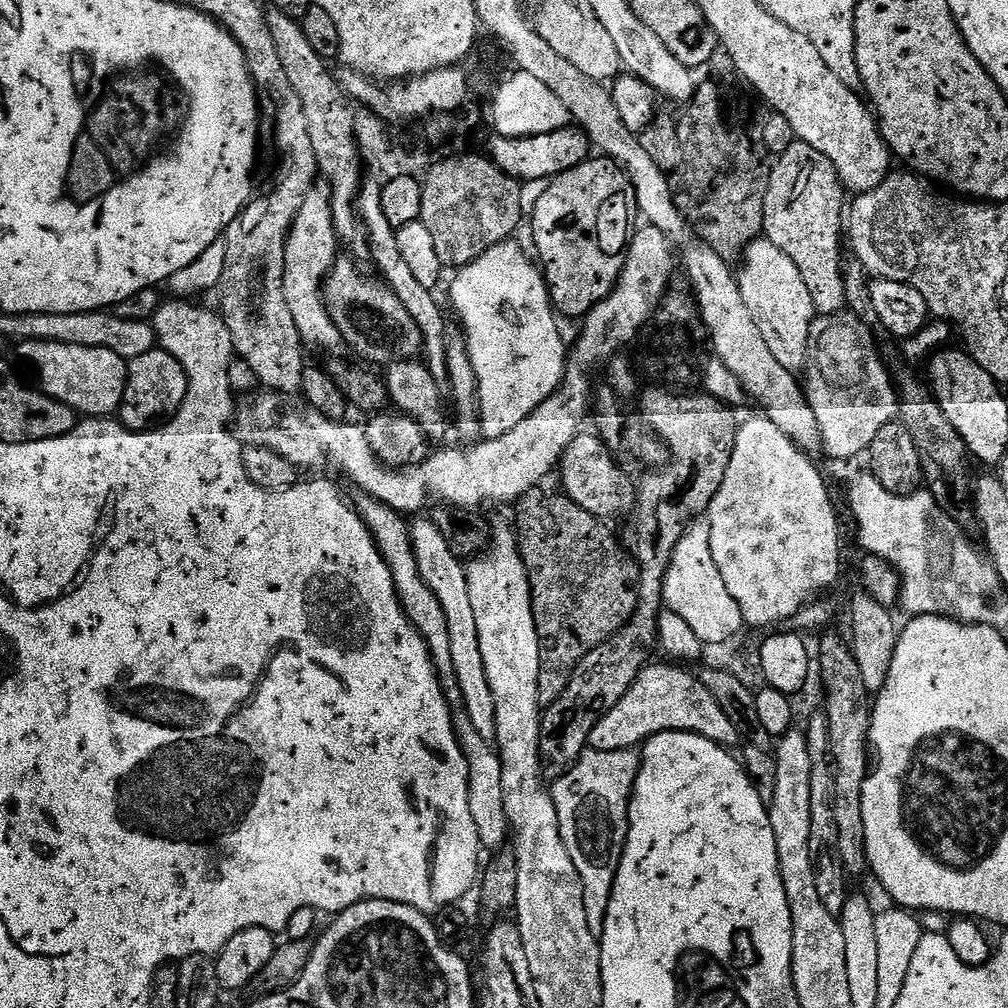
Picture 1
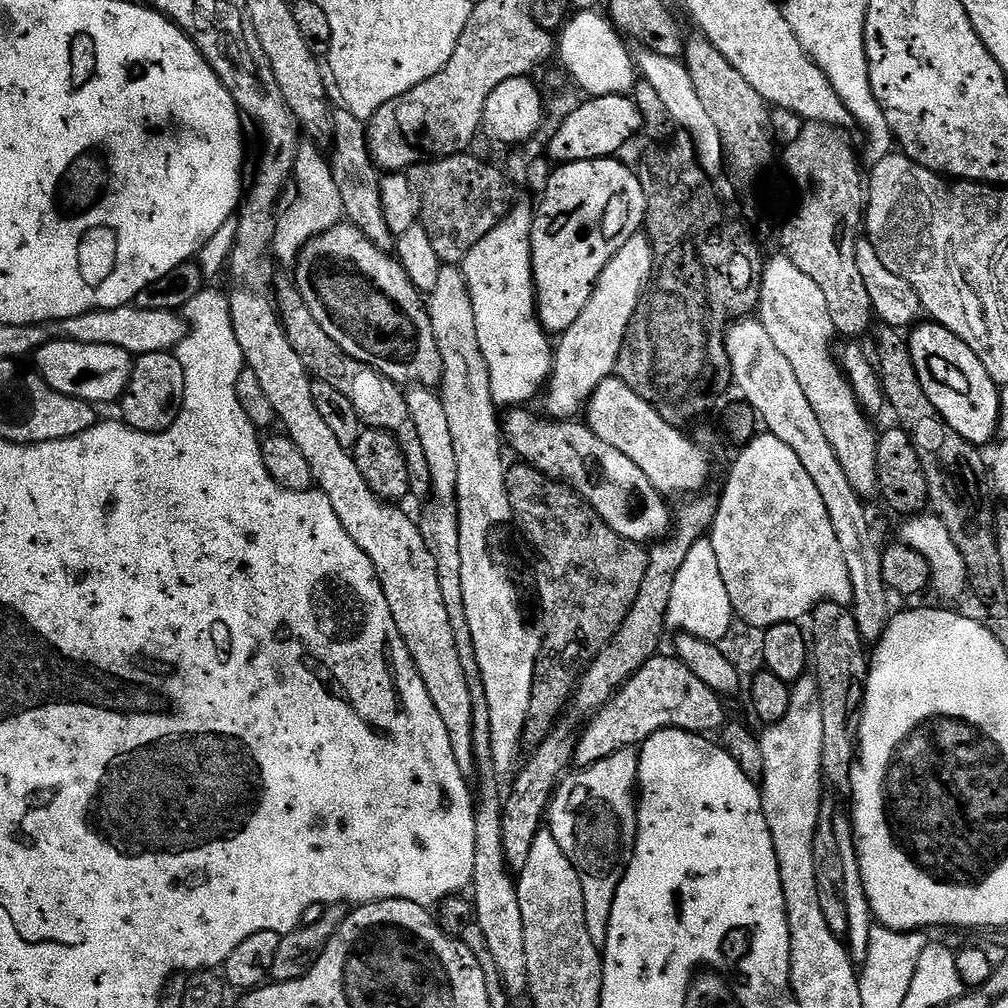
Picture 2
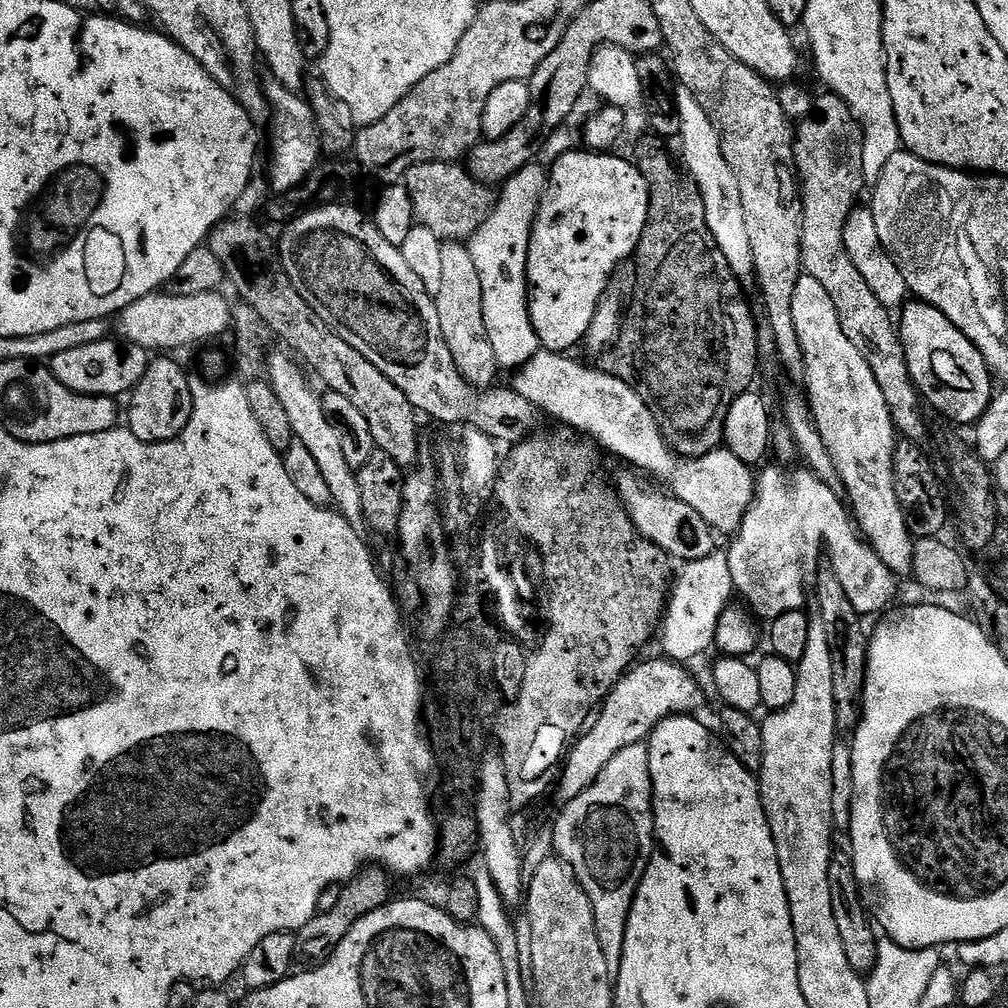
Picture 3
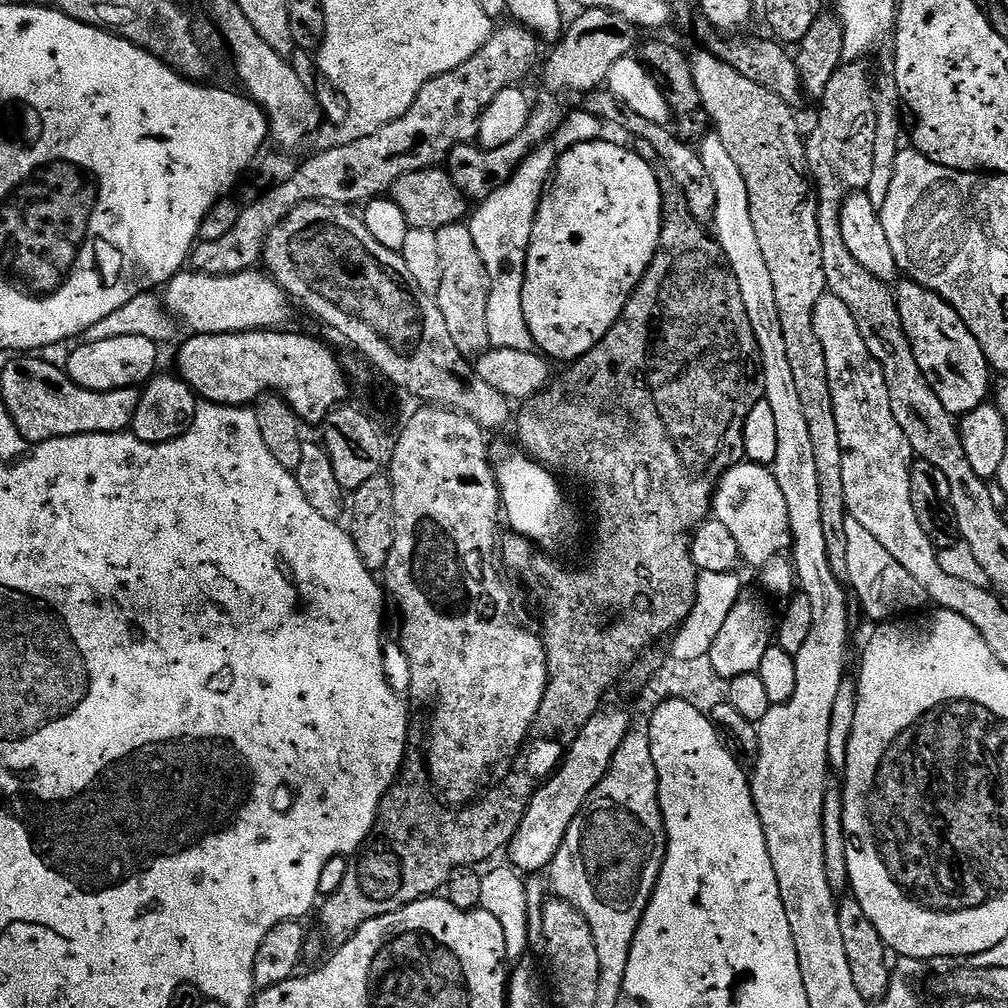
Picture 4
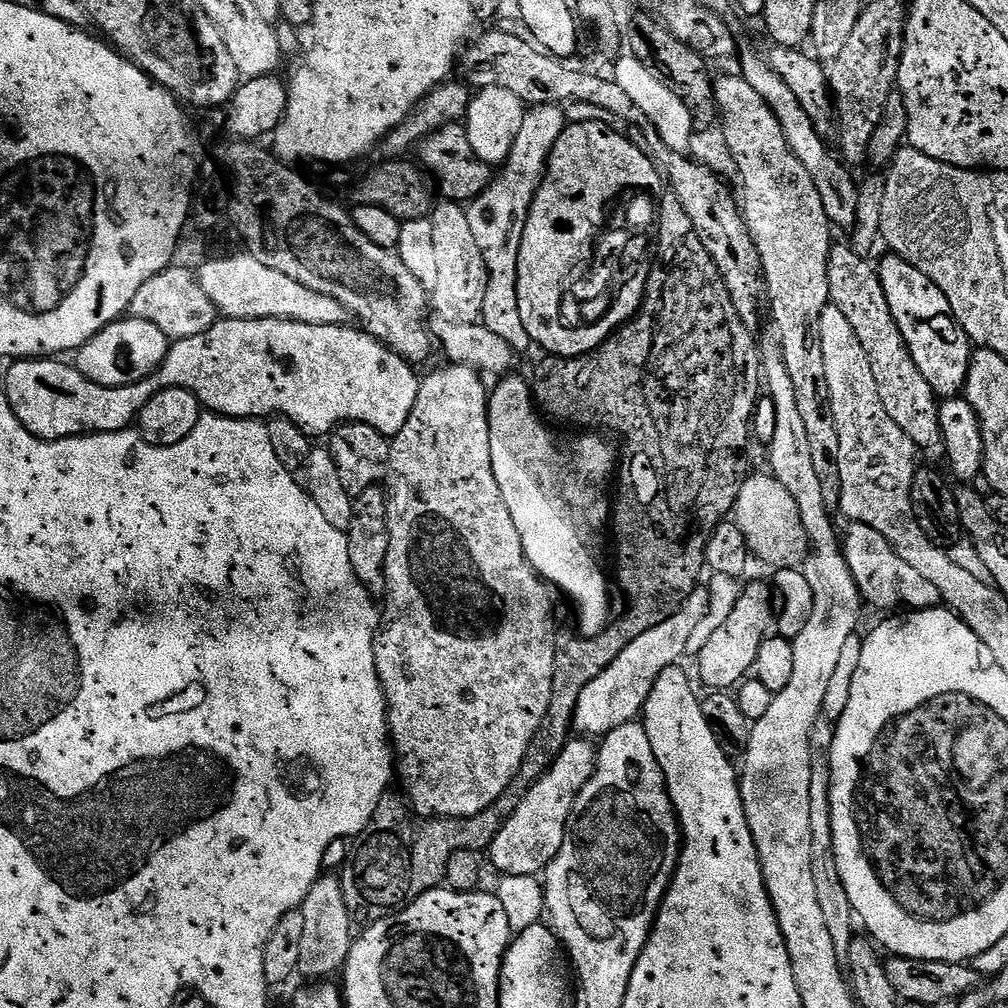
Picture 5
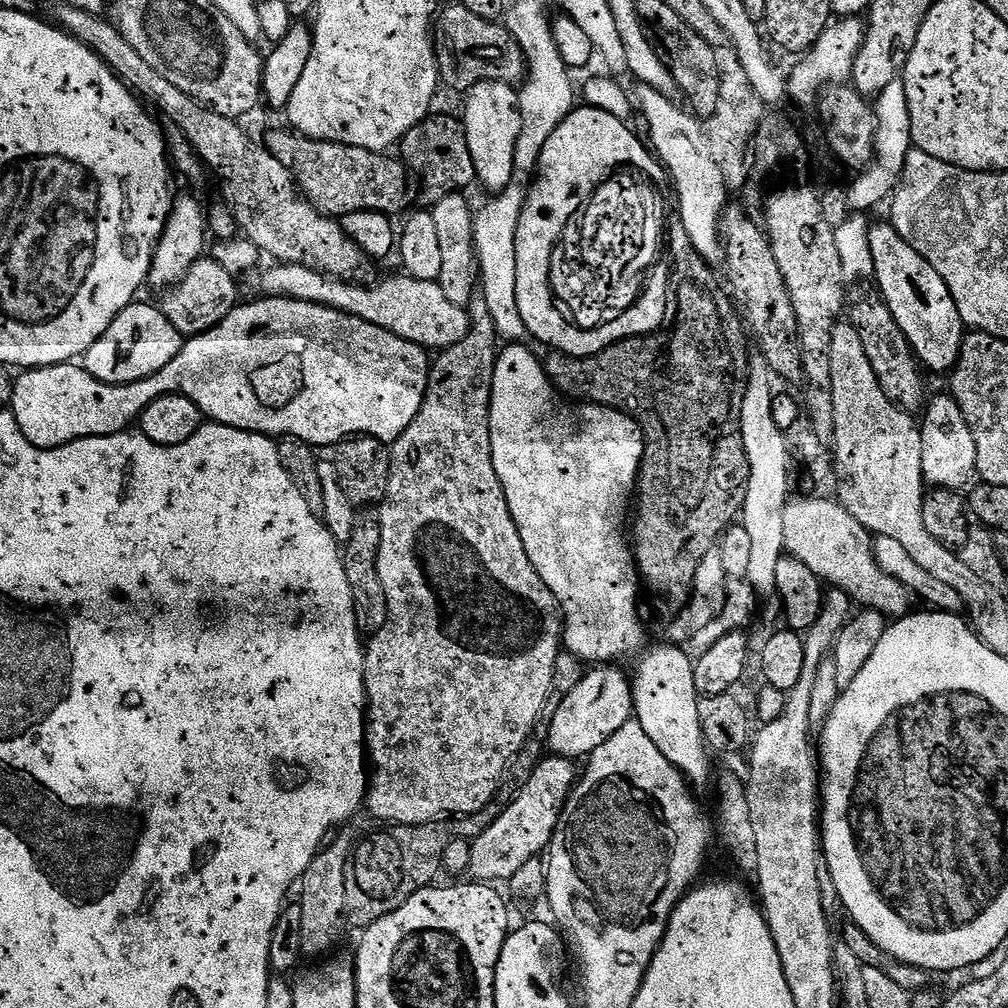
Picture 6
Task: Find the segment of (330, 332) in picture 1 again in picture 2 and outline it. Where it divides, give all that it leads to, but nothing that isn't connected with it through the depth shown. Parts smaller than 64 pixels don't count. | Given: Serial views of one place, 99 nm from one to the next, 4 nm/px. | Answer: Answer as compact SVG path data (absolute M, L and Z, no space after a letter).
M312 142L301 143L296 155L296 175L294 177L296 197L292 201L291 199L287 201L286 207L279 213L274 230L271 255L288 266L295 265L301 250L315 236L345 219L342 194L338 194L338 185L334 182L332 165L326 159L325 153L323 156L315 147L319 148Z

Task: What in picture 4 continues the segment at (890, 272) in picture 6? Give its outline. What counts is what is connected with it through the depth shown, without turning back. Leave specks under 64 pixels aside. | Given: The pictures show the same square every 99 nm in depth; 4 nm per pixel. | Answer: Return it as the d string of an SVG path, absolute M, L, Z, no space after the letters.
M901 279L895 285L894 295L918 370L922 370L926 382L930 382L930 390L938 394L938 402L953 414L963 414L985 403L990 396L990 390L986 388L986 372L989 372L990 365L966 322L962 322L956 311L936 292L910 279Z

